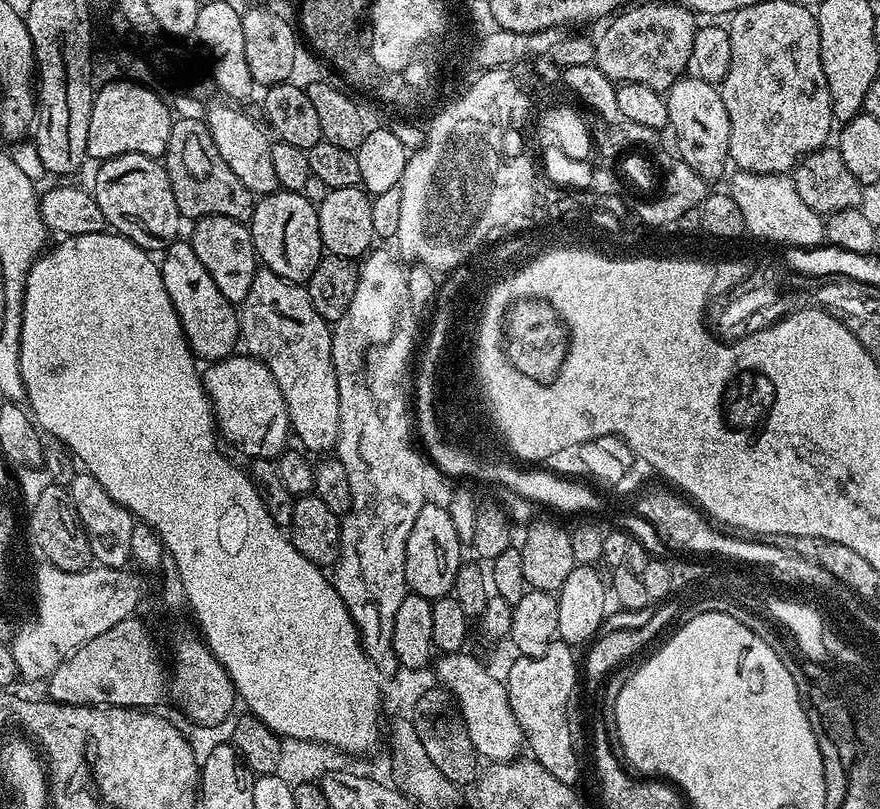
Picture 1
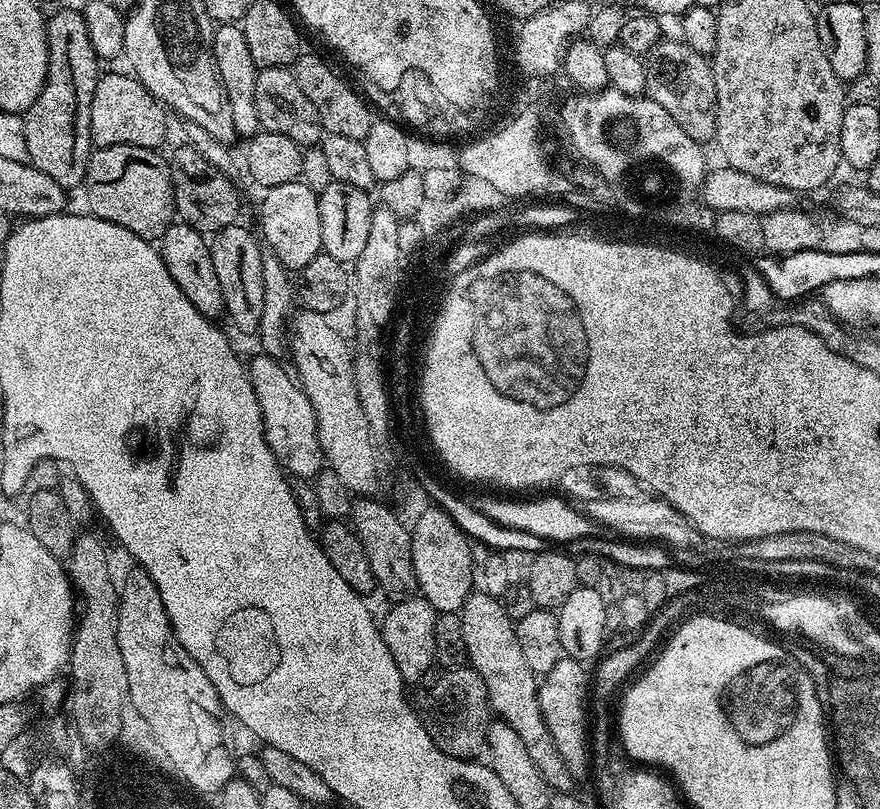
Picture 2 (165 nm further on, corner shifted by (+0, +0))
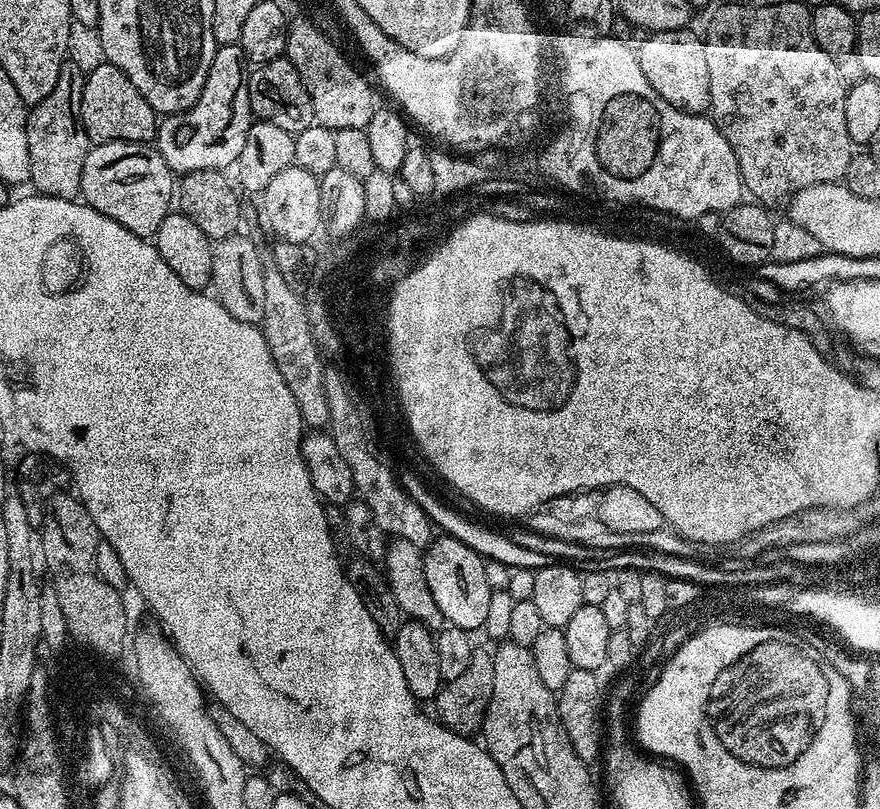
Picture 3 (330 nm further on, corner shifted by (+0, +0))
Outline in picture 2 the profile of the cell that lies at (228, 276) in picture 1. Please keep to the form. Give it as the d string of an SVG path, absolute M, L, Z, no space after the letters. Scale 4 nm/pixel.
M237 222L226 226L221 232L211 237L210 243L214 270L218 273L218 283L222 286L227 319L232 319L232 324L238 331L256 334L260 331L263 308L262 244L242 225L243 223Z

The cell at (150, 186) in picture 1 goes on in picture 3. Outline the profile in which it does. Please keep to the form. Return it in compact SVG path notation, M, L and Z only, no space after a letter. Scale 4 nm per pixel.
M115 140L92 144L82 166L80 196L98 214L114 218L126 230L145 238L155 237L158 226L174 208L174 173L162 154L147 143Z

